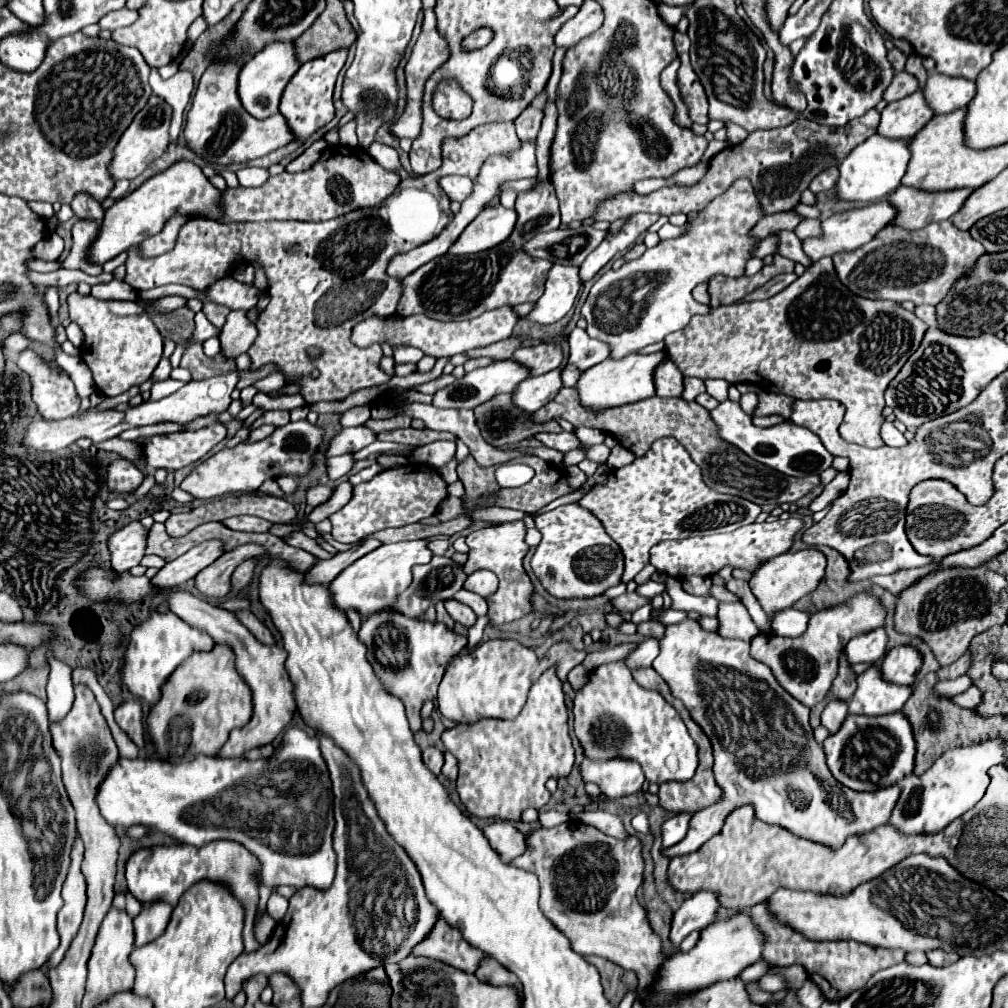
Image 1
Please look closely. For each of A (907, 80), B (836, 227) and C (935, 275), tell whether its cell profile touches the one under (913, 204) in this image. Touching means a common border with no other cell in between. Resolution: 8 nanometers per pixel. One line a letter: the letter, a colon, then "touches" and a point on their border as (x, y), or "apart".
A: apart
B: touches (894, 208)
C: touches (920, 227)

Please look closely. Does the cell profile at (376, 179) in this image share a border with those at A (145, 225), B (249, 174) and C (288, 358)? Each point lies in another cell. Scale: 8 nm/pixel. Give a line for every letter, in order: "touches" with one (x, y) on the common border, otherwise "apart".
A: touches (220, 206)
B: touches (255, 186)
C: touches (297, 220)

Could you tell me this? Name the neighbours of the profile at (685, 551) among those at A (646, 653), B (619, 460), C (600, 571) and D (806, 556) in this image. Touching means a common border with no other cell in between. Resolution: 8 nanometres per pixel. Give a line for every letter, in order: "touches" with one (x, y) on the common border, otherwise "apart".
A: apart
B: apart
C: apart
D: touches (771, 557)

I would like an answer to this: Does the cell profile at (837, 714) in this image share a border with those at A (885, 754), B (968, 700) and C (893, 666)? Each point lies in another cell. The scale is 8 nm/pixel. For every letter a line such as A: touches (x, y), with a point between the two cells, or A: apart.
A: touches (841, 725)
B: apart
C: apart

